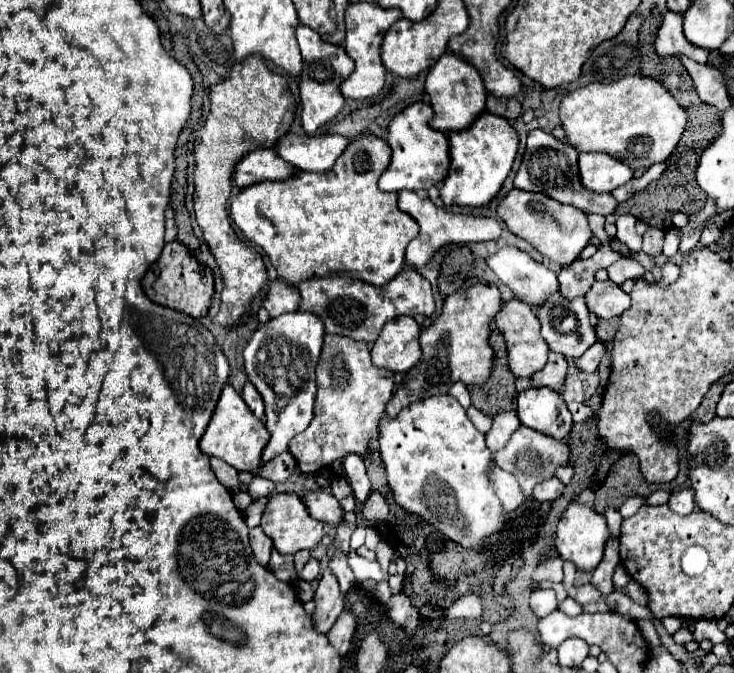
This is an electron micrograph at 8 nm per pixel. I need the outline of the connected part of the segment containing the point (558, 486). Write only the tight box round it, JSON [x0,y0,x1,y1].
[532,478,564,502]

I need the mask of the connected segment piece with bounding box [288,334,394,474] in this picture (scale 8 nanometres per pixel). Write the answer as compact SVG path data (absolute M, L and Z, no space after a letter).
M326 334L322 356L320 356L320 362L316 368L316 378L318 378L318 394L316 394L314 420L302 434L298 434L290 440L290 448L288 448L290 454L298 462L298 468L304 474L314 474L320 468L330 466L334 460L344 458L350 452L364 454L368 450L370 440L378 438L378 416L384 414L384 408L390 402L392 390L394 390L394 372L376 368L372 364L368 344L356 342L348 336L338 336L338 334Z

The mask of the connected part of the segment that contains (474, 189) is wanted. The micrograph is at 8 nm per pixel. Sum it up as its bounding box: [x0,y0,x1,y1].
[440,112,518,208]

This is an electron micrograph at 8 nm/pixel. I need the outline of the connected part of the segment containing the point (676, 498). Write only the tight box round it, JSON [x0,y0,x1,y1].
[668,488,694,514]

